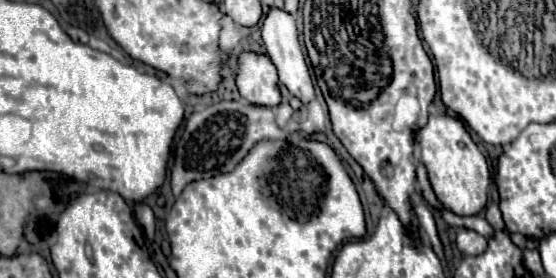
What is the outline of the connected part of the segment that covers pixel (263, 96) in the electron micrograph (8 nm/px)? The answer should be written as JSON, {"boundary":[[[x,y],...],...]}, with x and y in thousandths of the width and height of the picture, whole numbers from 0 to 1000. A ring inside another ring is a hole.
{"boundary":[[[433,187],[430,194],[430,266],[426,266],[430,338],[451,374],[498,381],[505,367],[505,331],[498,309],[498,252],[480,194]]]}

